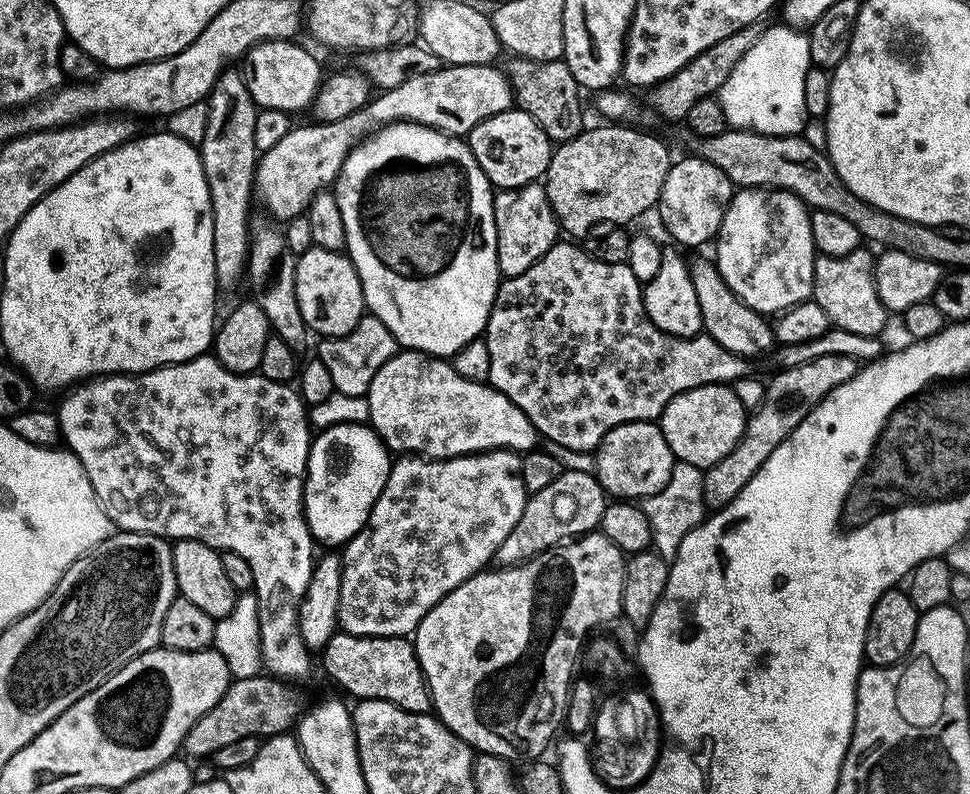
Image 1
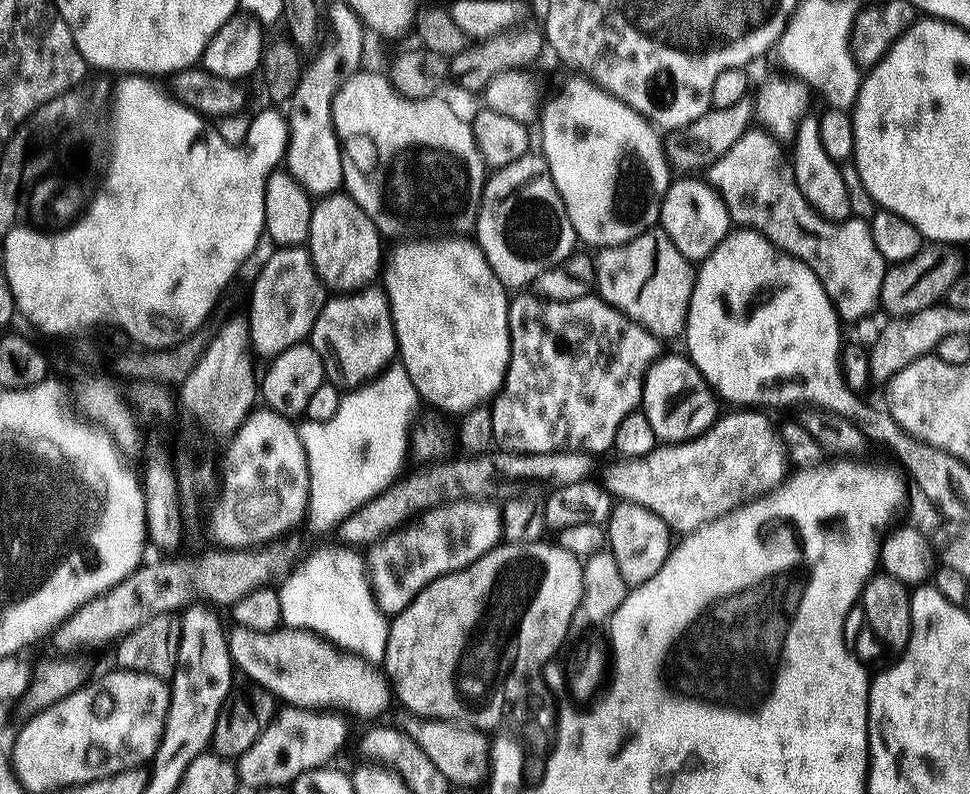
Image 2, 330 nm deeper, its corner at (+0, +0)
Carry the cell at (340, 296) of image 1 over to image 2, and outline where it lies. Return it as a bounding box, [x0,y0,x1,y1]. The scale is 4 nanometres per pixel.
[306,194,382,294]

